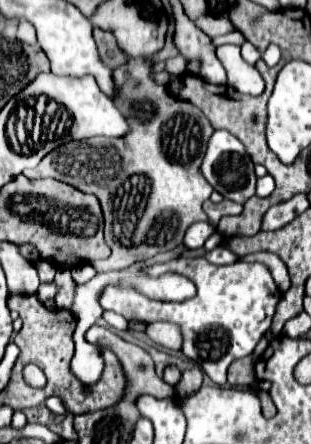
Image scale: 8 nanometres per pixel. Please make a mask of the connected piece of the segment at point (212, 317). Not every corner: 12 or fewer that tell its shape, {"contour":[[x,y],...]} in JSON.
{"contour":[[174,258],[196,284],[184,302],[110,285],[104,310],[180,326],[216,382],[250,356],[282,296],[262,262]]}

